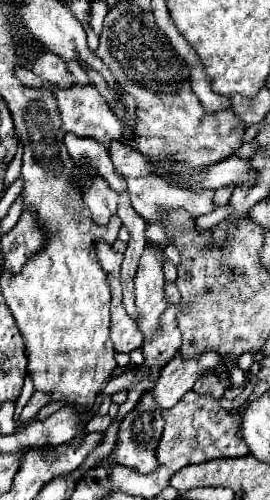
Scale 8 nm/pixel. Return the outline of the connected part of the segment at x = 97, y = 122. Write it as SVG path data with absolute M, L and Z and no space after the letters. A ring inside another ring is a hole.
M74 85L70 89L52 89L58 107L62 111L62 127L78 137L94 137L108 149L112 139L120 139L122 135L122 121L110 111L108 101L100 95L94 85Z

